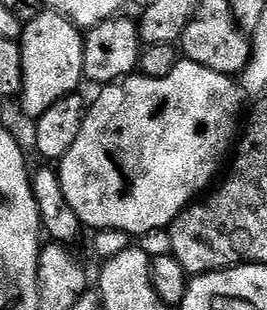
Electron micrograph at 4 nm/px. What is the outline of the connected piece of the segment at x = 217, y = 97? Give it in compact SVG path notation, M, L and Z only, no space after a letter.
M182 59L172 71L172 75L168 75L164 79L131 75L105 86L101 92L102 94L98 98L93 98L88 115L84 119L84 127L80 131L80 139L76 139L76 143L72 143L72 151L68 151L68 155L64 155L61 159L60 176L64 195L68 199L72 211L76 211L76 215L81 219L83 226L90 228L91 225L91 230L122 229L131 235L156 232L157 229L169 230L170 224L215 184L214 176L217 175L218 168L221 167L222 160L226 157L226 152L229 149L231 152L236 141L234 124L237 123L238 116L242 113L243 90L231 74L212 71L208 67L200 67L200 63Z

